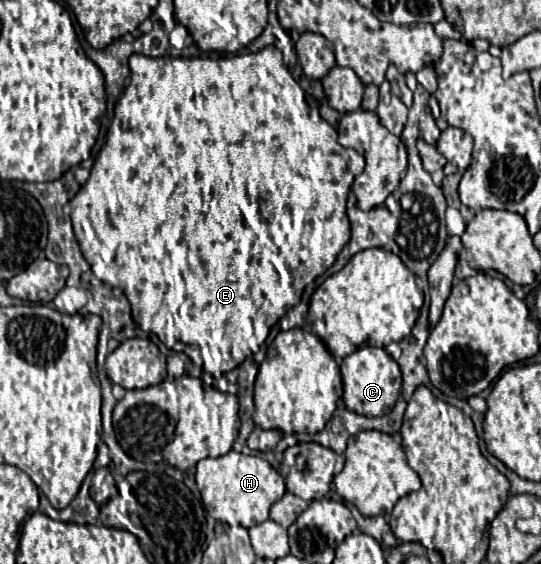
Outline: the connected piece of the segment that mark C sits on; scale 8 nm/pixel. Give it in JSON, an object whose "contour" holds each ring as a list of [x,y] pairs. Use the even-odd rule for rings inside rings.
{"contour":[[[358,348],[344,358],[342,366],[344,394],[342,400],[348,410],[364,416],[384,416],[390,414],[402,388],[402,374],[398,362],[384,348]]]}

